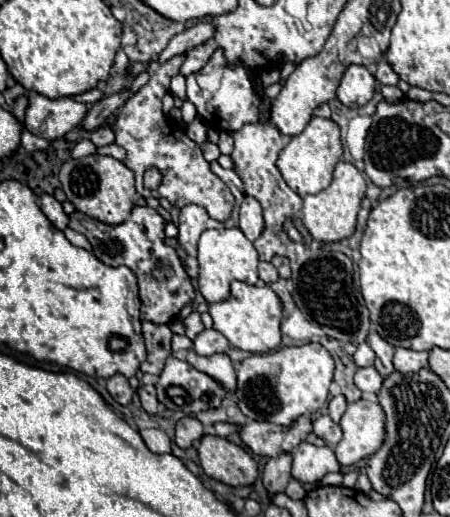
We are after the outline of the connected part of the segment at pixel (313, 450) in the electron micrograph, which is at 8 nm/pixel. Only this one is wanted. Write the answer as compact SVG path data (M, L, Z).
M299 443L293 449L293 479L301 483L319 483L327 473L339 471L337 457L331 447L317 447L311 443Z

